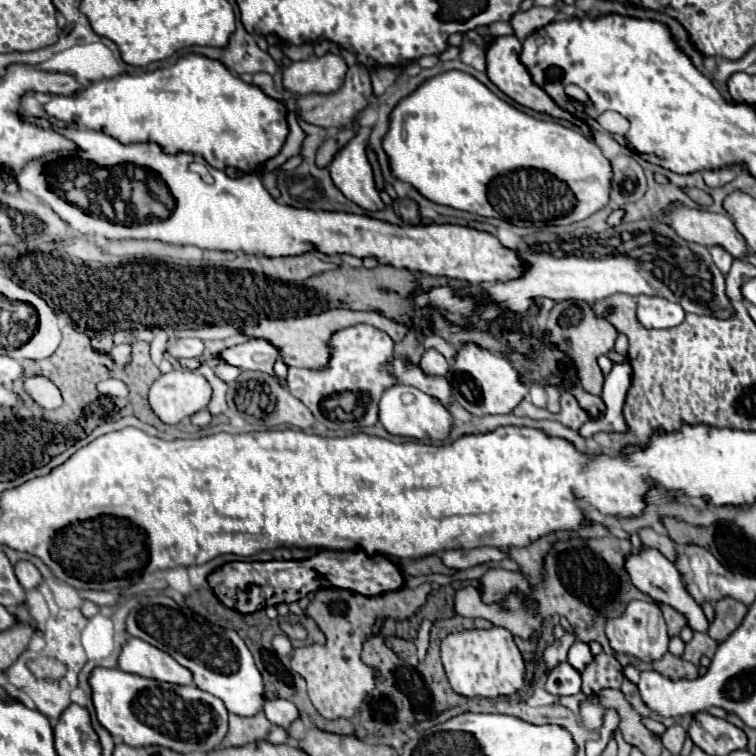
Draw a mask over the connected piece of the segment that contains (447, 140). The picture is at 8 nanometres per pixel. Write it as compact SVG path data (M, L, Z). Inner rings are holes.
M449 70L443 74L437 74L429 80L425 80L415 92L411 92L409 96L405 96L391 112L389 116L389 130L383 136L383 150L389 158L389 168L393 178L411 184L421 196L425 196L427 200L441 204L441 206L451 206L455 210L463 210L463 212L471 212L471 214L479 214L485 218L499 218L499 220L509 220L515 226L529 226L535 224L537 228L541 226L549 226L549 224L573 224L579 220L589 218L591 214L595 214L597 210L601 210L603 206L607 206L609 202L609 182L611 182L611 166L609 160L601 154L599 146L585 138L581 132L561 126L559 122L545 122L545 120L535 120L533 116L513 108L511 104L507 104L505 100L497 98L487 86L483 86L479 80L475 80L473 76L459 72L459 70Z

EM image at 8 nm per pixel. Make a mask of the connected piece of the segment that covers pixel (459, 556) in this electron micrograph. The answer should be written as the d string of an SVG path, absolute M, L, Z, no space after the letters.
M473 548L473 550L447 550L441 554L441 560L447 568L453 570L467 570L475 564L483 564L483 562L499 562L503 560L507 554L499 548Z

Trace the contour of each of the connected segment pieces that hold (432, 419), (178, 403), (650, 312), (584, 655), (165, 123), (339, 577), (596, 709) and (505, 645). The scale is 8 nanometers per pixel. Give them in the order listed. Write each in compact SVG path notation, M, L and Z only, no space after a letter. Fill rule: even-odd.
M395 384L383 392L379 402L379 422L389 434L407 436L407 438L443 440L449 436L449 430L451 430L449 410L445 410L437 398L427 396L421 390L405 384Z
M173 370L153 382L149 404L165 424L177 424L207 408L211 400L209 382L191 370Z
M633 296L637 302L637 320L647 330L659 328L669 330L673 326L679 326L685 320L685 310L677 306L677 302L669 302L661 296Z
M575 642L575 644L569 648L569 660L567 660L567 662L569 662L575 670L581 672L591 660L593 660L593 654L591 654L591 650L589 650L587 644Z
M197 54L179 58L171 68L93 82L69 98L55 94L43 108L57 120L105 132L123 144L157 142L169 154L199 154L213 168L237 168L245 174L257 172L259 166L263 168L269 158L279 154L289 134L287 112L281 102L241 82L221 62Z
M321 550L305 560L269 560L269 562L227 562L207 576L207 584L221 604L239 612L253 614L265 606L277 606L281 602L299 602L311 592L325 586L337 586L363 596L377 596L403 586L401 570L389 562L387 556L367 556L365 552L337 552Z
M587 700L581 704L581 718L583 718L583 726L589 730L599 730L603 724L603 712L605 708L601 708L595 700Z
M493 626L489 630L463 630L445 636L441 642L441 660L451 688L467 698L499 698L521 690L525 678L523 656L507 628Z

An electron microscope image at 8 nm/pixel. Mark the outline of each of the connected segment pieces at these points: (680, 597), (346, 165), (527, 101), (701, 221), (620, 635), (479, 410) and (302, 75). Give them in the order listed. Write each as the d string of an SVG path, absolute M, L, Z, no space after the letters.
M643 548L639 550L637 554L631 554L625 562L625 568L633 580L633 584L649 594L653 600L657 602L663 602L663 604L669 604L673 606L679 614L685 616L687 620L687 626L693 630L693 632L707 632L709 628L709 620L705 618L701 606L691 598L691 594L685 590L685 584L683 584L683 578L679 574L679 570L673 566L673 562L669 562L659 550L653 550L653 548Z
M359 126L355 136L335 154L329 164L329 174L345 198L357 202L363 210L379 210L383 208L383 202L375 190L373 170L367 160L370 133L370 128Z
M499 36L489 48L487 48L487 76L489 80L501 90L505 92L509 98L513 98L515 102L519 102L521 106L525 108L531 108L535 112L543 112L543 114L549 114L553 118L561 118L561 120L567 120L571 124L575 124L585 136L591 136L591 128L583 122L583 120L577 120L573 114L569 114L567 110L559 108L553 98L549 98L549 94L545 94L545 90L541 90L531 78L529 78L529 72L525 70L525 66L519 62L519 54L521 54L521 42L515 38L515 36Z
M675 208L671 214L663 214L663 220L673 226L673 230L687 242L701 246L719 246L729 252L735 260L753 256L745 238L733 228L733 222L727 214L711 214L705 210Z
M633 600L621 618L607 620L607 638L617 654L629 654L643 662L655 662L667 652L667 626L661 610L651 602Z
M465 344L459 348L457 360L449 366L447 378L457 402L475 416L509 414L529 392L529 386L521 382L519 372L513 368L513 364L505 356L493 354L473 344Z
M325 54L321 58L309 58L293 62L283 72L283 88L291 94L333 94L341 88L347 64L341 56Z

